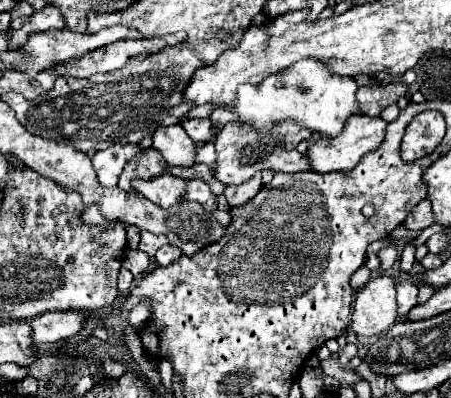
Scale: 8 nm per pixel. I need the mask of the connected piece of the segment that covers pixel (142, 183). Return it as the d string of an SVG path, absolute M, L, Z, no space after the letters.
M161 174L151 180L137 178L131 182L131 186L161 208L169 208L169 206L181 202L181 198L185 194L185 182L171 174Z

